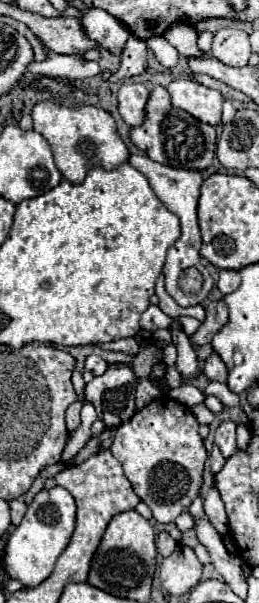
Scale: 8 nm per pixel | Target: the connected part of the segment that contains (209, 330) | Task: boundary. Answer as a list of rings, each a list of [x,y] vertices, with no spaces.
[[[224,300],[210,302],[206,306],[206,320],[200,324],[196,334],[190,338],[192,344],[210,344],[214,334],[228,322],[228,306]]]

